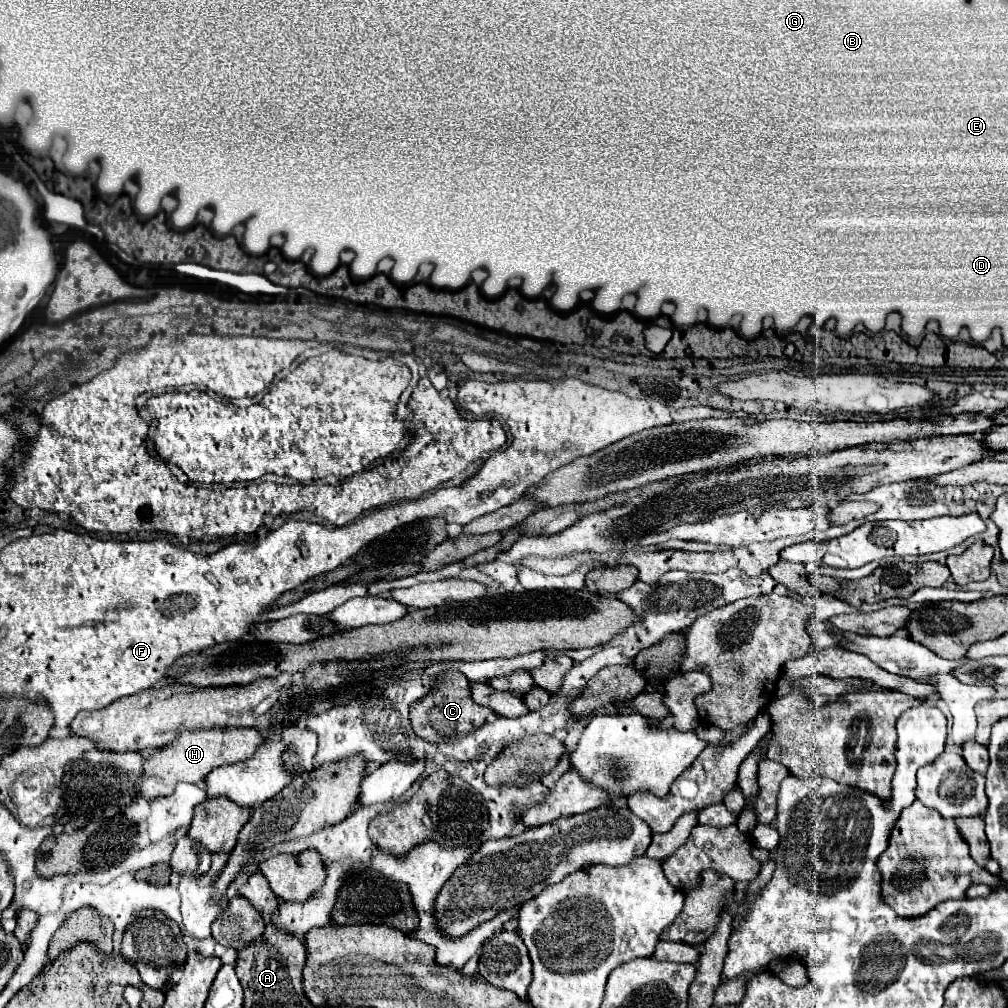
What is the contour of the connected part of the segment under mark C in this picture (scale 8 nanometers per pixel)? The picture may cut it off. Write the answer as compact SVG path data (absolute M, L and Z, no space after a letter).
M460 672L440 674L438 684L432 688L432 692L426 698L422 698L420 702L412 704L412 708L410 708L410 720L412 720L414 732L424 742L430 742L430 744L444 744L444 742L462 740L476 728L480 728L488 720L490 714L492 714L490 708L484 708L472 700L470 682Z

